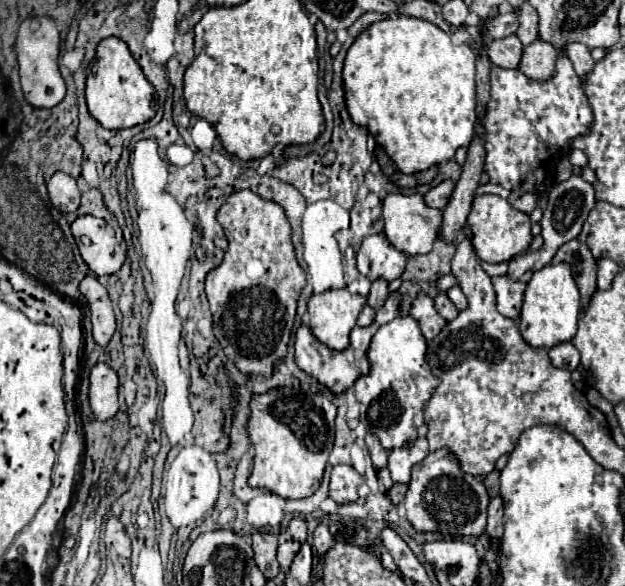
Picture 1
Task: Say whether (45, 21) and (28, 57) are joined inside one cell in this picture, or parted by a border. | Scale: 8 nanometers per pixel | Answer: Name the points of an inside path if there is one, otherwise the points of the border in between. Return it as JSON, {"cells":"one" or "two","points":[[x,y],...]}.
{"cells":"one","points":[[38,33]]}

